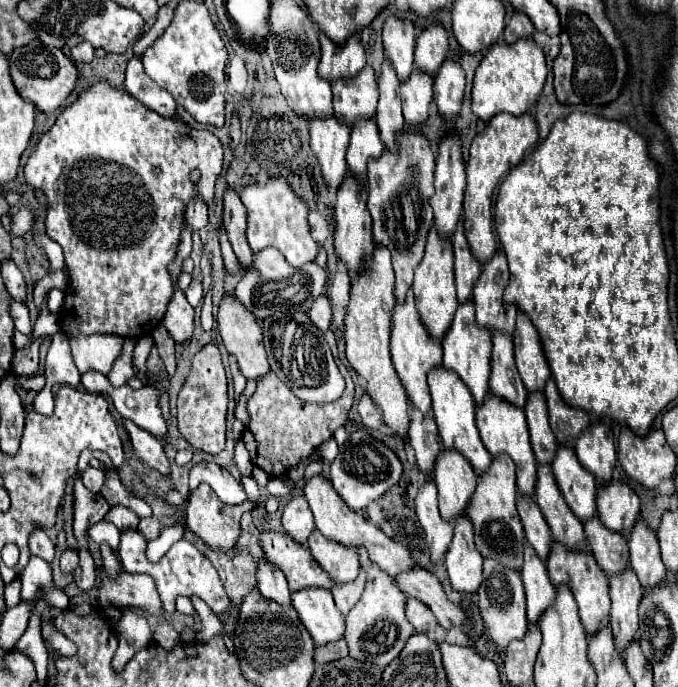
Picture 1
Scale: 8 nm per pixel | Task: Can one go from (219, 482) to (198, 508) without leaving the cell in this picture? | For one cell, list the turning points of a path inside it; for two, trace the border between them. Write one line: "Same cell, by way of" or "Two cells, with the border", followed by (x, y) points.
Two cells, with the border (191, 489), (197, 488), (201, 483), (206, 483), (226, 506), (240, 505), (248, 500)

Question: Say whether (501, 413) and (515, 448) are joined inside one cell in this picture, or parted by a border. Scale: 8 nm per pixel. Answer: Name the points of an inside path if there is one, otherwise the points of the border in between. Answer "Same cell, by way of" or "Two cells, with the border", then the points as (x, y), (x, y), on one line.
Same cell, by way of (507, 431)

